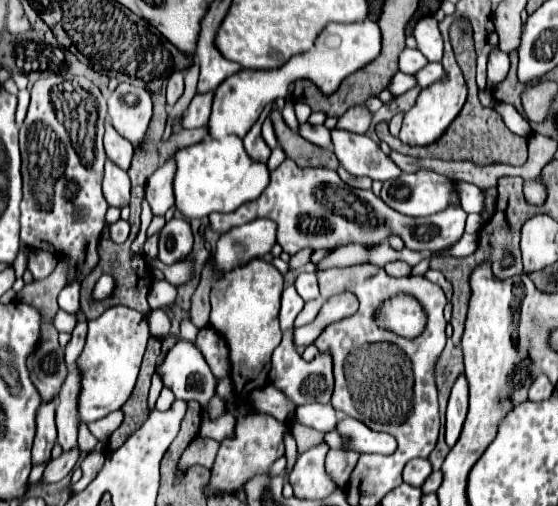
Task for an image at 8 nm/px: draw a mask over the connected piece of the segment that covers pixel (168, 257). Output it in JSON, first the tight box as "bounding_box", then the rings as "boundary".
{"bounding_box":[159,219,193,265],"boundary":[[[171,219],[159,233],[159,261],[173,265],[193,249],[193,231],[187,219]]]}

